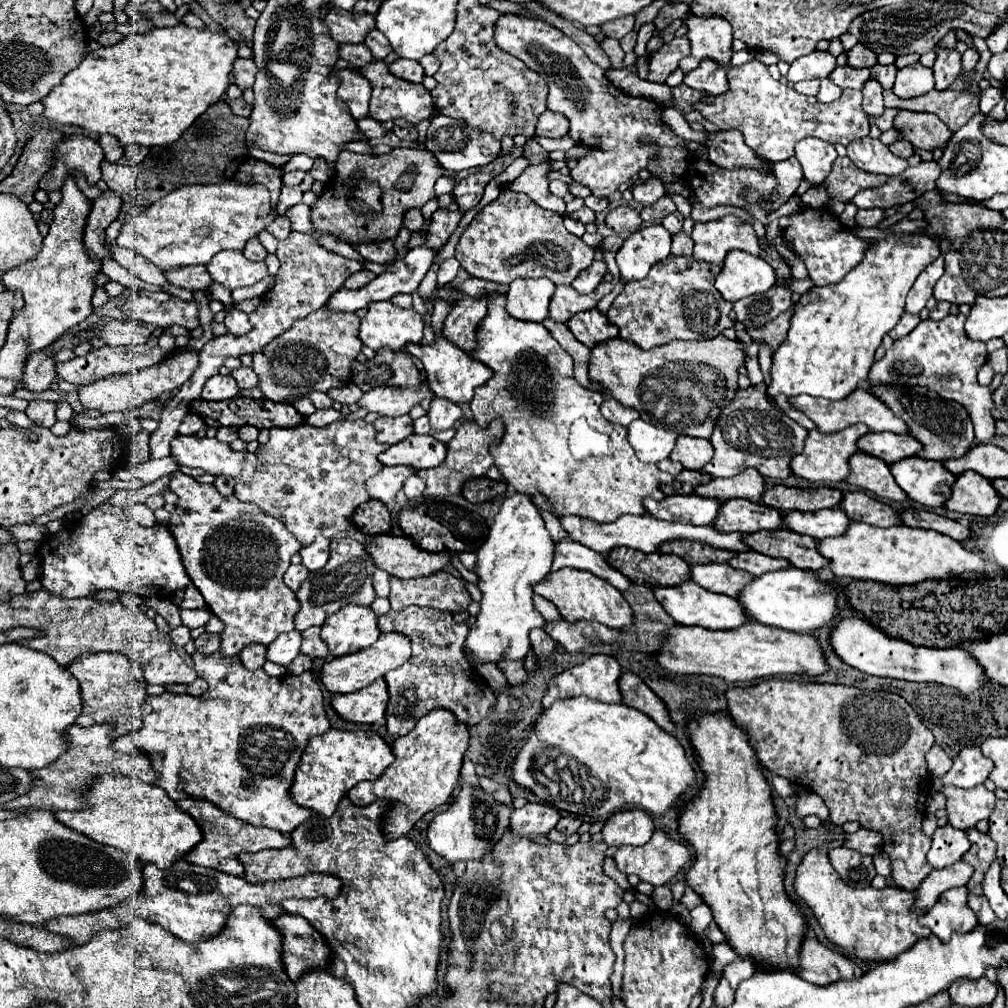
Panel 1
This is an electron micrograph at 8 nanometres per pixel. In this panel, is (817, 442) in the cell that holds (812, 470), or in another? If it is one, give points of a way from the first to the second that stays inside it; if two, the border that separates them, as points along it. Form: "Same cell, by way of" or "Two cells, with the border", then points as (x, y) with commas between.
Same cell, by way of (813, 456)

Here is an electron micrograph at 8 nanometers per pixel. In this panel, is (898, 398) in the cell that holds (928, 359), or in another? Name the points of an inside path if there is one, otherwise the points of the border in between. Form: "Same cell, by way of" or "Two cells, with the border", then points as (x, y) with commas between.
Two cells, with the border (868, 386), (885, 385), (901, 387), (902, 389), (919, 386), (925, 388), (925, 390), (935, 392), (935, 394), (944, 399), (957, 401), (962, 405)

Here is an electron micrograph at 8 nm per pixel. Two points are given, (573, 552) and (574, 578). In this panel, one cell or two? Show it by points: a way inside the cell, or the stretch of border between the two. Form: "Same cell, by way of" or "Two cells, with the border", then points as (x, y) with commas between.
Two cells, with the border (552, 572), (564, 567), (589, 571), (605, 579), (610, 585), (613, 585), (624, 594)

